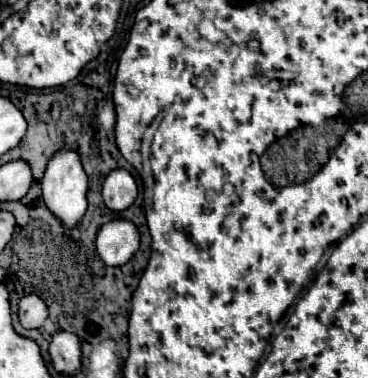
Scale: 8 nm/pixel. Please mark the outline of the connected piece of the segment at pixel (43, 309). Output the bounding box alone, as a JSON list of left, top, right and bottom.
[19,294,47,330]

